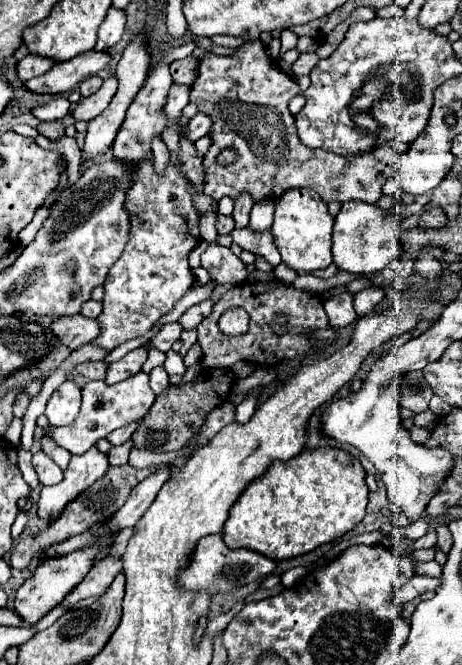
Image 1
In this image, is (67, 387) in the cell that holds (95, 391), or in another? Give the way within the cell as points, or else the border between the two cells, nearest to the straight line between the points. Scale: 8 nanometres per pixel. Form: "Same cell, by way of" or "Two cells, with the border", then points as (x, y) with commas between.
Two cells, with the border (49, 425), (54, 427), (61, 427), (73, 424), (75, 418), (77, 418), (78, 416), (78, 409), (80, 409), (80, 407), (82, 406), (82, 387)

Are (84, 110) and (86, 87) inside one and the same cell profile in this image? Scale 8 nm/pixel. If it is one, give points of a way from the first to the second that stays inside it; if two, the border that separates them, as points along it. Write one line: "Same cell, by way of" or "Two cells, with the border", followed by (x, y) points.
Two cells, with the border (83, 98), (88, 98), (95, 94), (103, 85), (104, 80)

